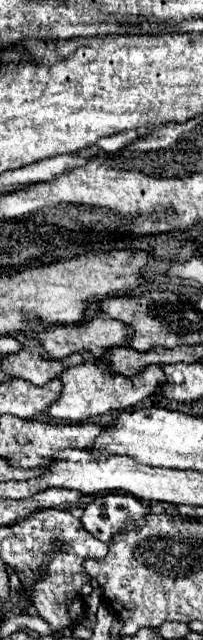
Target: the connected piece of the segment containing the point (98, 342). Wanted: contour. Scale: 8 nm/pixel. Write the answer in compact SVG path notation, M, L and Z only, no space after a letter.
M96 317L96 319L90 319L90 321L84 321L82 325L70 325L70 327L54 327L54 329L44 329L44 331L38 331L38 339L44 343L44 351L50 359L64 359L72 353L92 353L96 357L108 353L110 349L114 347L124 347L126 341L134 337L134 329L124 325L122 321L116 321L116 319L102 319L102 317Z

